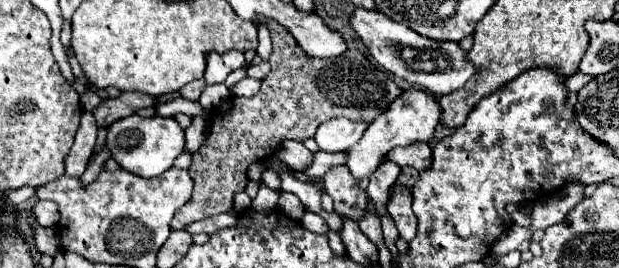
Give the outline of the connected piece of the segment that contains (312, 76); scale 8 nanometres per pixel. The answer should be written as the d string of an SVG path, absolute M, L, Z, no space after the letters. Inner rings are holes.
M265 19L265 23L271 31L271 41L273 41L273 53L269 59L271 71L263 79L261 91L255 97L247 99L247 97L233 95L209 113L209 125L211 125L207 131L209 137L195 153L191 153L189 175L195 181L193 195L171 219L171 229L183 229L191 221L199 221L203 217L231 211L233 193L243 191L249 181L247 167L255 161L265 161L267 157L271 157L273 151L279 149L279 145L285 139L305 141L315 135L315 131L321 123L335 119L335 117L347 117L351 121L371 123L371 121L375 121L377 115L385 113L387 107L403 93L403 89L397 87L395 81L391 81L389 75L383 69L379 69L377 65L373 65L361 51L347 49L343 55L333 57L333 59L315 59L315 57L309 57L299 47L295 37L291 37L291 33L283 25L277 25L275 19Z

